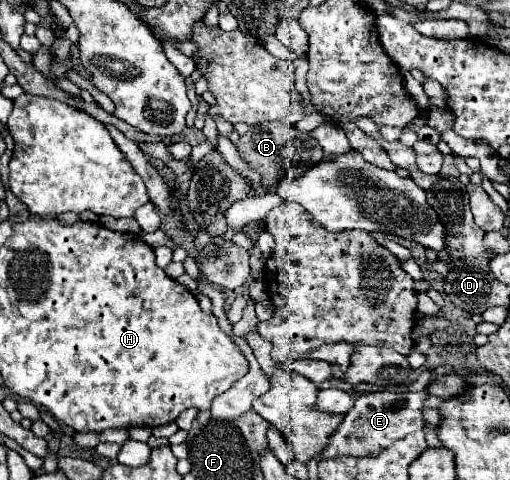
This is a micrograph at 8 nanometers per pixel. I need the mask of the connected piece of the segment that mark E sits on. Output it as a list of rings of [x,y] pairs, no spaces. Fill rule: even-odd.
[[[386,389],[374,391],[374,393],[364,393],[356,399],[352,411],[346,413],[344,423],[340,429],[332,435],[330,445],[322,451],[320,459],[328,457],[340,457],[340,455],[378,455],[382,449],[386,449],[394,439],[402,439],[408,433],[420,431],[424,421],[422,421],[422,407],[426,399],[426,389],[424,391],[406,391],[406,393],[392,393]]]

